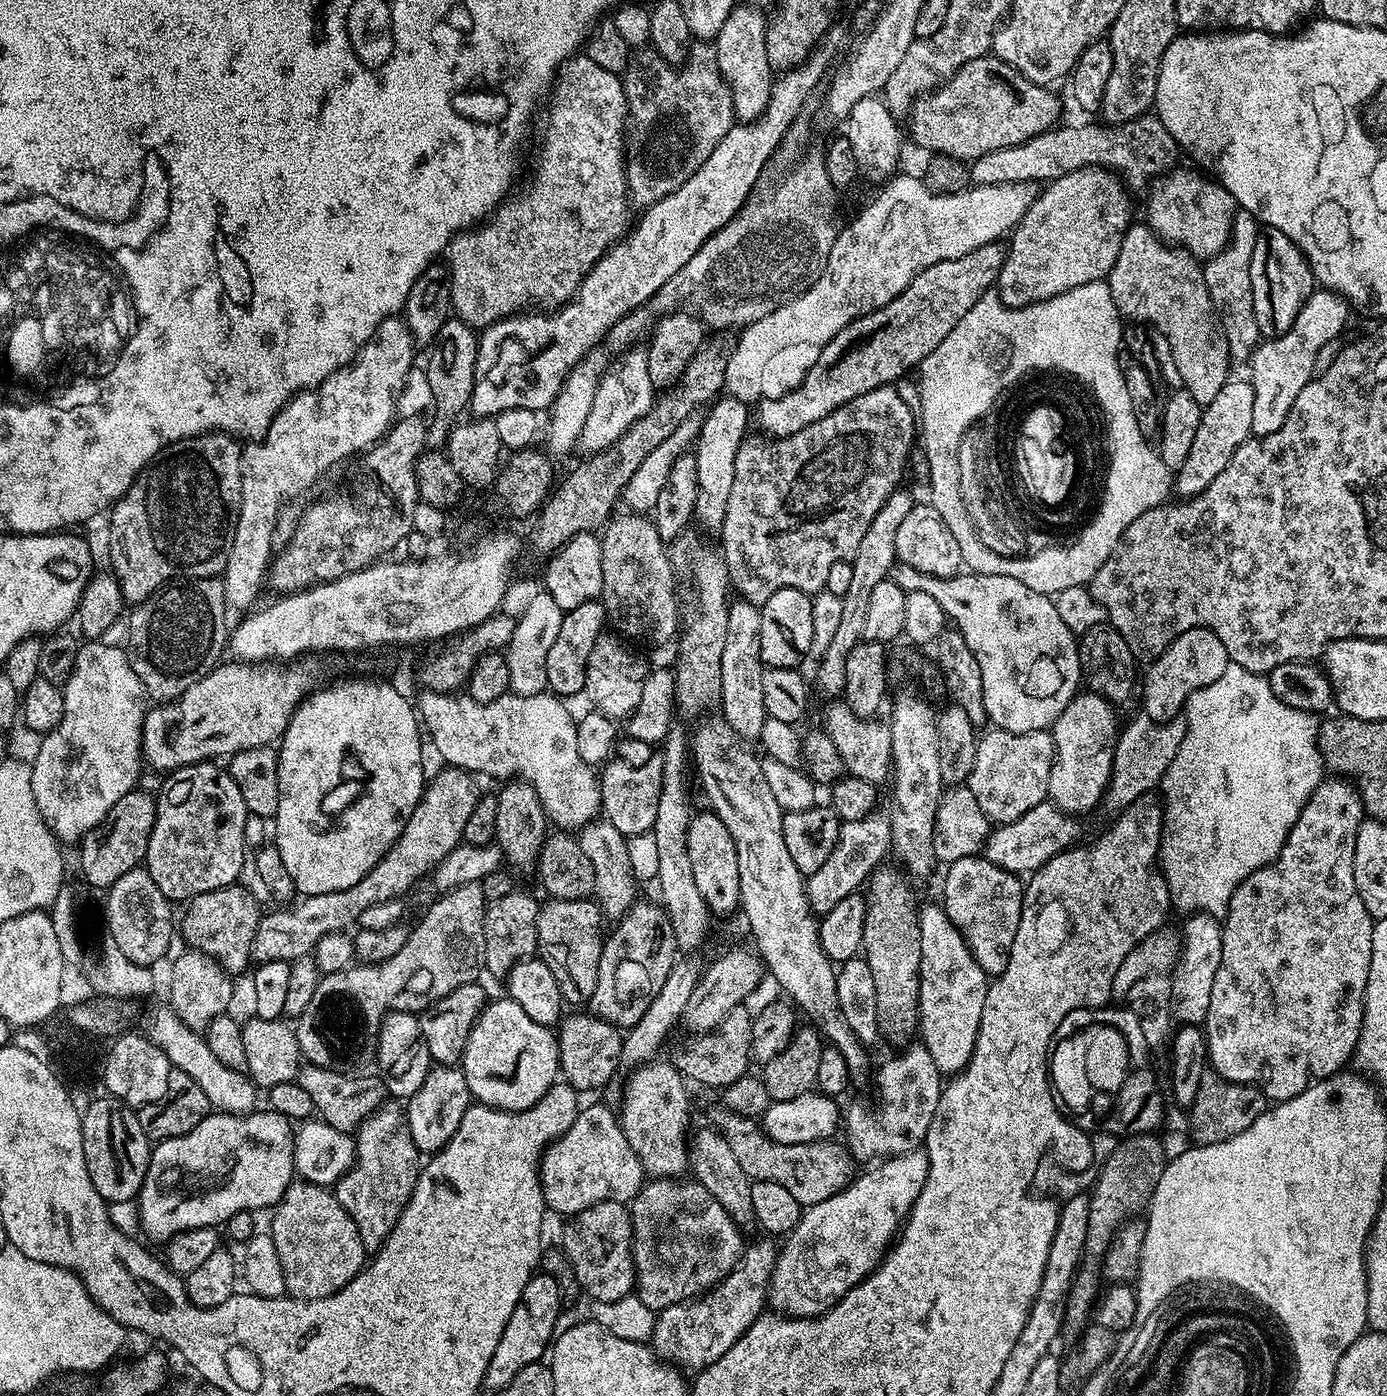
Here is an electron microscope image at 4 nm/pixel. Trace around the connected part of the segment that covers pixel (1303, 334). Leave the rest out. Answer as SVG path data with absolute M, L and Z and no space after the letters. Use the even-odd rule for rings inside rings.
M1316 290L1302 306L1298 318L1294 318L1294 326L1286 330L1286 334L1274 336L1260 342L1250 359L1252 376L1250 383L1254 386L1254 422L1252 423L1252 436L1265 436L1274 434L1286 422L1286 414L1290 414L1290 406L1294 406L1294 398L1302 394L1302 386L1306 386L1317 371L1316 363L1320 360L1320 351L1339 334L1348 320L1350 305L1343 296L1331 290Z

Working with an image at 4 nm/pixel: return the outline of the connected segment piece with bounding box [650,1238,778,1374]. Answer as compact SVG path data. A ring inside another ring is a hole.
M775 1239L756 1240L752 1245L745 1247L733 1270L720 1284L710 1289L704 1295L688 1303L670 1305L661 1312L655 1313L656 1325L653 1328L650 1347L661 1360L683 1370L688 1374L699 1374L703 1368L709 1368L742 1334L746 1334L748 1327L755 1322L765 1311L768 1298L768 1284L772 1281L772 1271L776 1265L778 1244Z

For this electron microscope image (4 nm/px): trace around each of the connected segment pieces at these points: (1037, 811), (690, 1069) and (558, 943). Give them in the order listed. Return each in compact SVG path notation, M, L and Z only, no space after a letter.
M1045 802L1034 806L1034 810L1026 810L1022 818L1009 824L993 827L984 843L982 855L984 859L994 862L1007 872L1031 874L1037 872L1050 858L1073 847L1080 836L1080 824L1075 815L1066 813L1056 804Z
M743 1006L730 1010L724 1021L711 1032L697 1035L696 1040L685 1052L674 1058L674 1065L689 1081L697 1080L708 1088L723 1090L736 1079L742 1078L749 1071L752 1051L752 1020L750 1013Z
M549 899L541 907L536 919L536 947L539 959L550 966L550 974L558 978L560 992L572 1006L584 1006L598 986L598 958L602 954L604 936L600 932L602 913L600 905L591 899L554 900Z

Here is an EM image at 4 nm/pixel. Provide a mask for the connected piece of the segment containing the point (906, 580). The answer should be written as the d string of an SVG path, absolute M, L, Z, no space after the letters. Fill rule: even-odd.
M899 562L893 564L890 579L905 594L912 591L930 594L942 606L947 619L969 643L970 650L977 656L979 669L982 670L986 714L995 727L1014 734L1051 729L1058 714L1062 714L1062 710L1066 710L1066 706L1078 695L1082 684L1078 636L1068 629L1066 622L1062 622L1056 601L1051 595L1030 590L1030 586L1018 582L1018 578L1010 578L998 572L978 574L969 571L967 574L938 578L922 574L914 570L914 566Z

